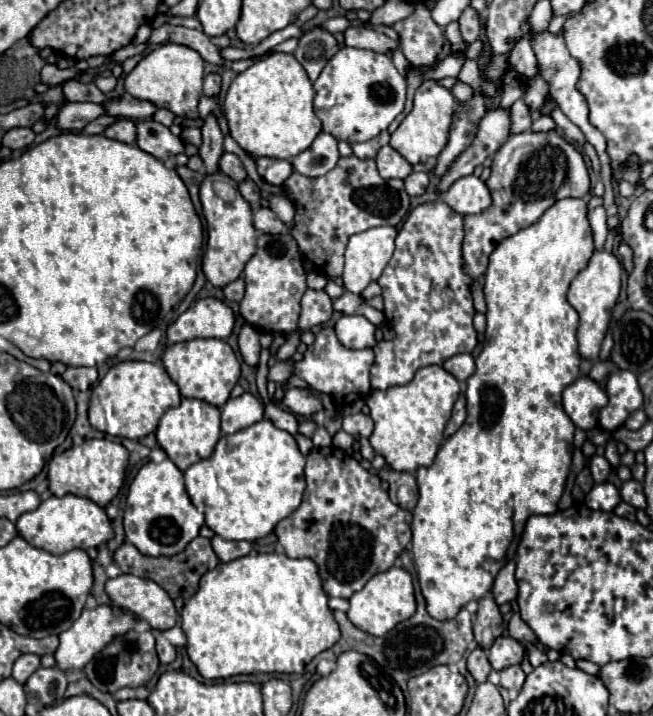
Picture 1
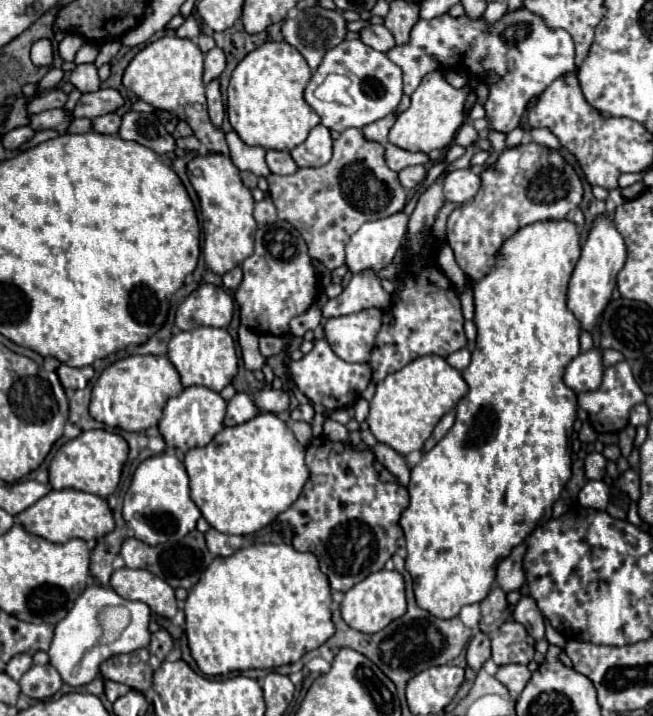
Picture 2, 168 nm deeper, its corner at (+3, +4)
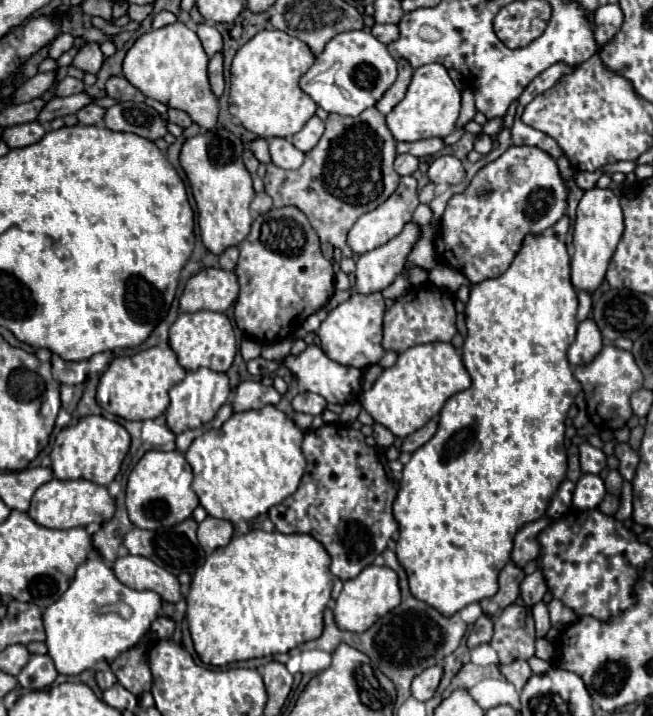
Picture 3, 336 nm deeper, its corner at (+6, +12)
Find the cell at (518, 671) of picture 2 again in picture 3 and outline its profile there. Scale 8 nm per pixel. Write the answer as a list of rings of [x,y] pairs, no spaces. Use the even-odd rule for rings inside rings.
[[[514,660],[512,664],[504,664],[504,666],[500,666],[500,672],[506,676],[508,682],[512,682],[516,686],[518,692],[522,690],[522,686],[532,676],[532,670],[530,670],[526,660]]]

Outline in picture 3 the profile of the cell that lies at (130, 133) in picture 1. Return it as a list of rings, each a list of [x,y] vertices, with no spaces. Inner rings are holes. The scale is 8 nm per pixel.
[[[88,104],[86,108],[80,108],[76,112],[76,118],[78,118],[80,124],[102,126],[104,124],[104,108],[100,108],[98,104]]]

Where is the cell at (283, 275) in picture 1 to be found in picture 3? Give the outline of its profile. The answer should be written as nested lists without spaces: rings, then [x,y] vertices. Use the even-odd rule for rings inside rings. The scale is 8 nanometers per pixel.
[[[294,206],[272,208],[254,218],[250,234],[240,242],[236,274],[240,296],[236,300],[234,320],[246,336],[260,344],[290,338],[334,294],[332,262],[322,256],[318,234],[306,214]]]

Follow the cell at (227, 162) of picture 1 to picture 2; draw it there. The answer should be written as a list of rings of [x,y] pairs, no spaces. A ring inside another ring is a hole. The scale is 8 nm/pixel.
[[[163,36],[151,44],[147,44],[139,54],[131,60],[123,74],[123,86],[137,94],[137,98],[145,100],[147,104],[167,110],[179,120],[185,120],[201,144],[213,154],[229,154],[225,134],[217,130],[207,116],[207,102],[205,102],[205,86],[203,86],[203,54],[193,40],[177,38],[177,36]]]

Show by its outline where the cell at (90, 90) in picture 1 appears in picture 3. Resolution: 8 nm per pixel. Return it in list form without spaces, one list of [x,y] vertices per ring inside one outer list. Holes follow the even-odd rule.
[[[88,42],[82,46],[82,50],[76,54],[74,58],[74,66],[84,70],[84,72],[90,72],[90,74],[98,74],[100,66],[104,62],[104,54],[100,50],[100,44],[98,42]]]

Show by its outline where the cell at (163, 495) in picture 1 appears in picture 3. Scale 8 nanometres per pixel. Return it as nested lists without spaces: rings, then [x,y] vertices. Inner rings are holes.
[[[152,450],[134,466],[126,486],[126,508],[134,526],[146,530],[158,530],[160,526],[170,528],[190,518],[196,506],[198,496],[192,490],[192,468],[180,452]]]

